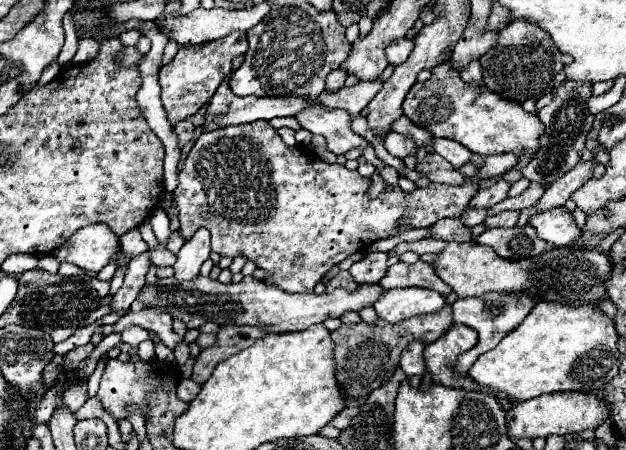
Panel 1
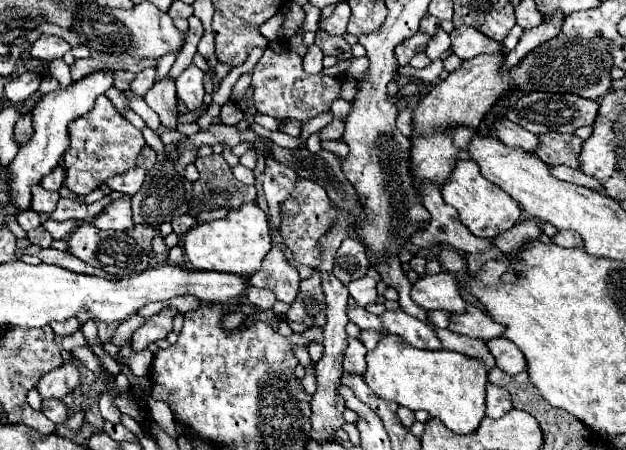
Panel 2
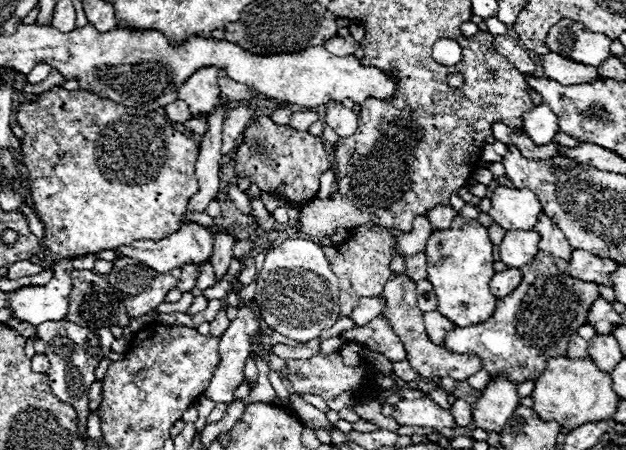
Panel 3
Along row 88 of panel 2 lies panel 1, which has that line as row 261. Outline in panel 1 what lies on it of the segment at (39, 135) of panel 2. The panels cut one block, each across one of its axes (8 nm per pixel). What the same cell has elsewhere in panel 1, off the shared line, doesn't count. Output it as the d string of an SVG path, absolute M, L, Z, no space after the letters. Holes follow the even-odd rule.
M90 224L76 230L56 252L50 256L60 264L68 262L86 272L100 272L112 254L120 248L120 240L104 224Z

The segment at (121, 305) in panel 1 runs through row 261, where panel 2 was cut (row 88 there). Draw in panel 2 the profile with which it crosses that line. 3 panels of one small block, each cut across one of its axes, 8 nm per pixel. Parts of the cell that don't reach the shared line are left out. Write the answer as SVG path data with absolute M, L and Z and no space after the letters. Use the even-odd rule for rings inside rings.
M146 68L144 72L140 72L132 84L130 84L130 90L138 96L144 96L148 92L148 88L152 88L152 84L156 82L156 68Z

